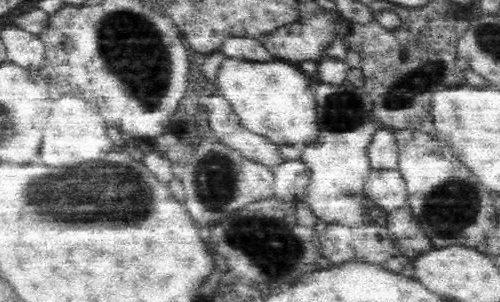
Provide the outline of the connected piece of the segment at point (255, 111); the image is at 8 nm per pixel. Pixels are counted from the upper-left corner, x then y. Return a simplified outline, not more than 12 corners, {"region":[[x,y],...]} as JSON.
{"region":[[224,57],[214,83],[244,129],[277,145],[316,133],[290,63]]}

